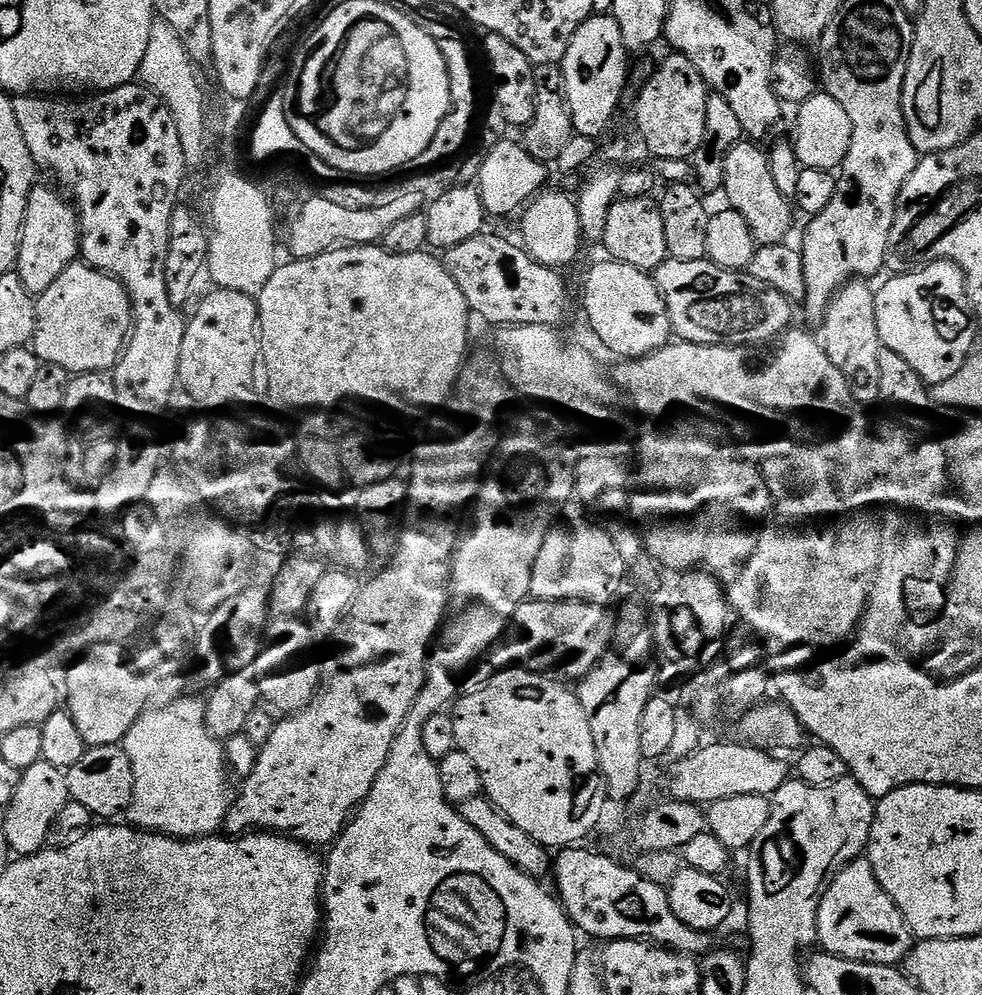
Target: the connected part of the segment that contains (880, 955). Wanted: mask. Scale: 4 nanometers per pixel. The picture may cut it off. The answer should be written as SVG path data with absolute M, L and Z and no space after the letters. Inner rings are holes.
M867 858L847 864L824 890L816 915L816 939L831 956L867 964L899 965L907 961L914 947L912 931L906 926L898 906L882 890Z

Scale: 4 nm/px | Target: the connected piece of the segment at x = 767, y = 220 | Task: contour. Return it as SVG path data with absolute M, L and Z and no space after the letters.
M741 139L726 154L726 166L724 167L723 195L728 195L727 203L746 222L752 231L757 245L779 244L784 236L792 228L792 212L794 204L791 199L783 196L774 184L774 174L771 173L769 153L759 148L759 143L751 139Z

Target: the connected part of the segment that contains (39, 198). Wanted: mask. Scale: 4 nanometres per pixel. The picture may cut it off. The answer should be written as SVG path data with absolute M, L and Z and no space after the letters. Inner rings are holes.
M36 186L28 193L24 228L20 232L20 254L16 257L14 271L22 278L22 282L30 293L39 294L45 292L50 286L50 282L54 282L54 278L58 278L58 274L62 274L62 270L66 270L81 255L80 237L82 233L80 231L78 212L71 203L69 204L52 188Z

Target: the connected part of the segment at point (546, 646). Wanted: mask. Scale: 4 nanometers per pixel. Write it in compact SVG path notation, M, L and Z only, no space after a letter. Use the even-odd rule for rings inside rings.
M529 598L525 600L523 604L518 606L518 610L512 619L510 625L510 637L512 636L512 641L510 641L508 644L508 652L513 656L514 659L516 659L513 661L528 662L524 660L533 660L533 662L537 664L533 665L540 670L552 670L548 668L554 667L555 664L564 664L564 672L566 675L576 676L575 678L583 678L583 676L586 675L589 670L604 657L605 652L607 652L614 643L617 617L613 615L613 613L611 616L608 611L609 609L603 604L581 604L579 600L534 600Z

